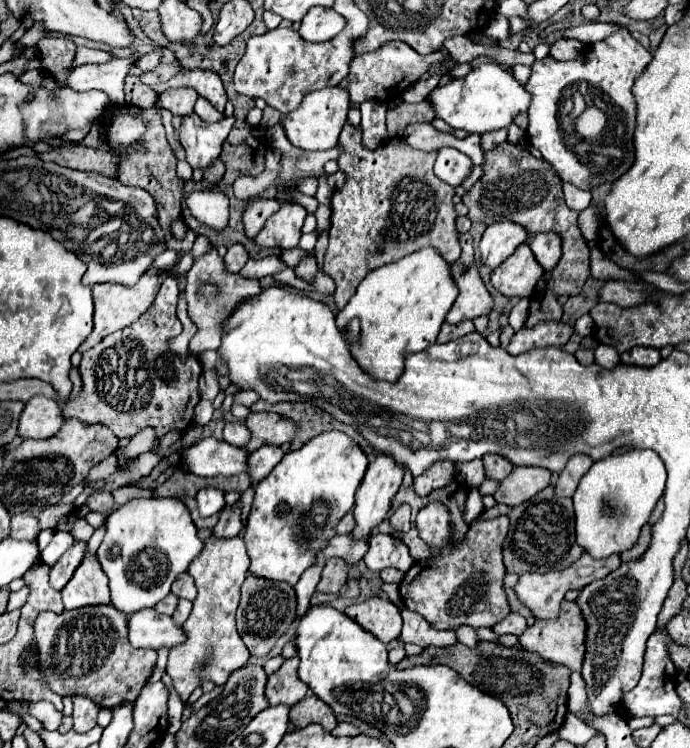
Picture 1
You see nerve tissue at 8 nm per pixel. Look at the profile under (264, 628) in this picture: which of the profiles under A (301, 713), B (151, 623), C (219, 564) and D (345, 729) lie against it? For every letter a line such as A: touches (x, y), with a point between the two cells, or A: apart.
A: apart
B: apart
C: touches (235, 618)
D: apart

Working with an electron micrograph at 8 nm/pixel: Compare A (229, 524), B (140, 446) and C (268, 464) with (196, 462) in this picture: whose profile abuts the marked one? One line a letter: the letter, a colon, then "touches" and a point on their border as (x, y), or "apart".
A: apart
B: apart
C: touches (247, 462)

